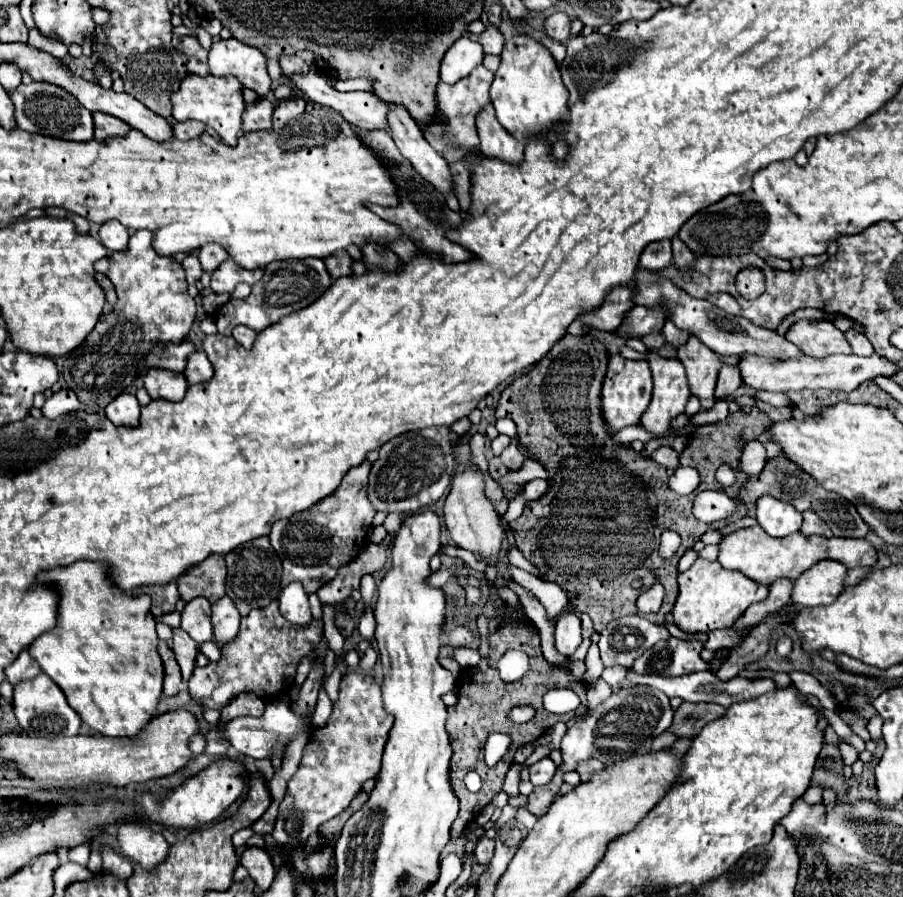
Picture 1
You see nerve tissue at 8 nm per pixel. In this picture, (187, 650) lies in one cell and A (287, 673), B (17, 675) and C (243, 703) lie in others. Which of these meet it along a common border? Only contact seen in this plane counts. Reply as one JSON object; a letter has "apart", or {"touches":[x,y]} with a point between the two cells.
{"A":{"touches":[191,674]},"B":"apart","C":"apart"}

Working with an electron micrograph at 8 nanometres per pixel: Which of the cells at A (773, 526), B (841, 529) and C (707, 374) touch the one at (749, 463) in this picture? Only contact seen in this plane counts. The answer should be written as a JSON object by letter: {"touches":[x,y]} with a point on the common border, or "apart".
{"A":"apart","B":{"touches":[760,472]},"C":"apart"}

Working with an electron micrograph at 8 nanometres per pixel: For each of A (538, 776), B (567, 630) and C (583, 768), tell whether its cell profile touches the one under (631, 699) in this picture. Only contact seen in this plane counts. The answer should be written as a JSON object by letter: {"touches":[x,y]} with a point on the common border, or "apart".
{"A":{"touches":[549,781]},"B":"apart","C":{"touches":[590,758]}}

